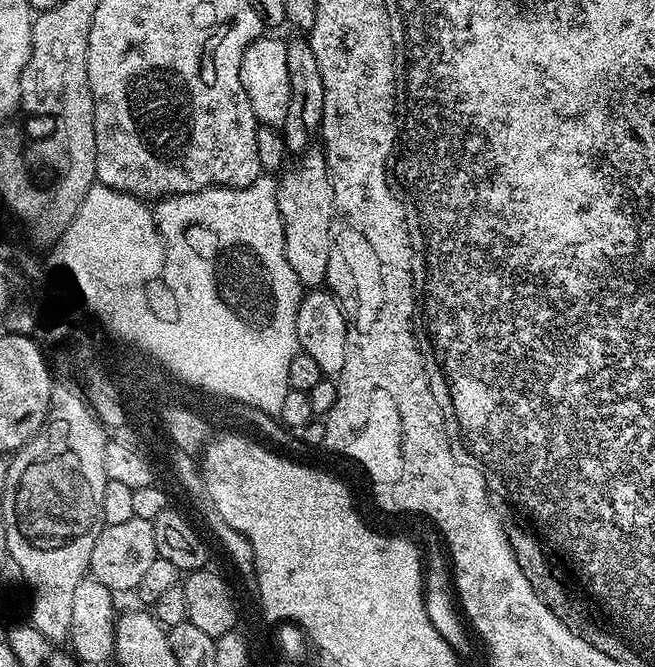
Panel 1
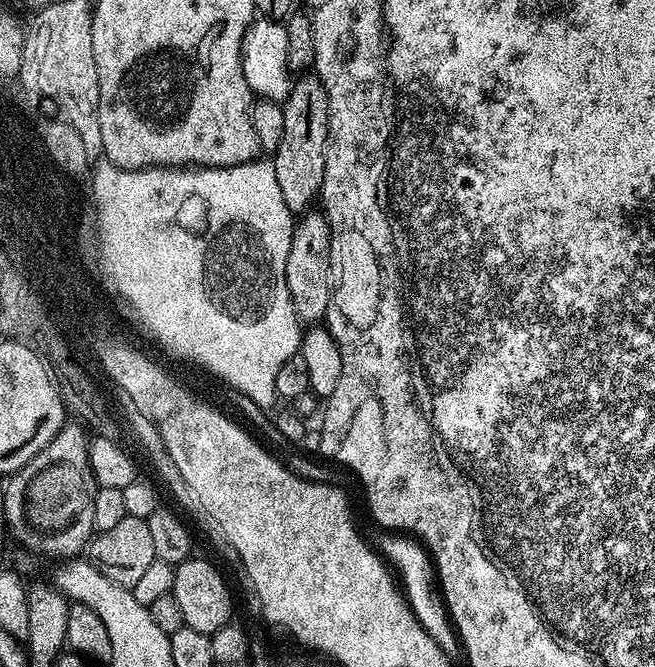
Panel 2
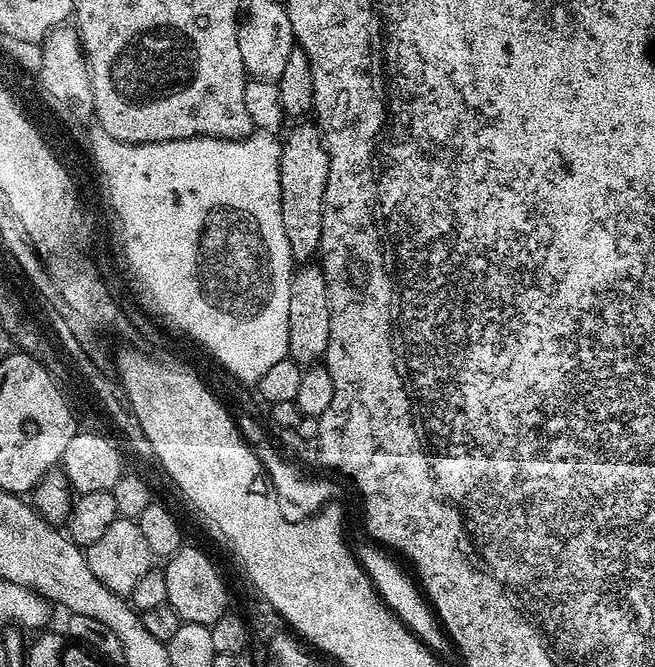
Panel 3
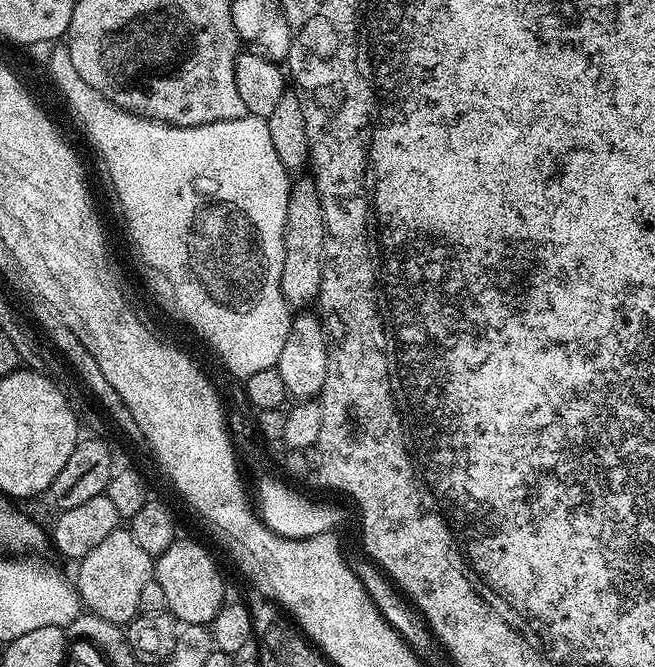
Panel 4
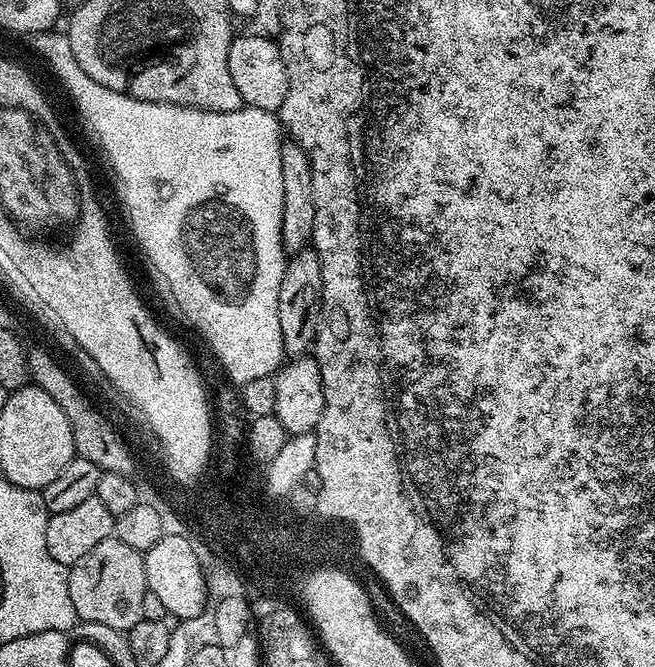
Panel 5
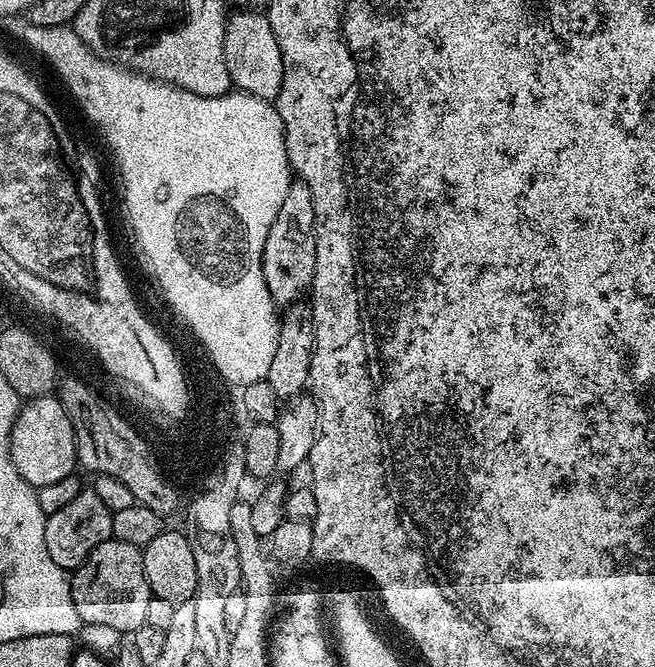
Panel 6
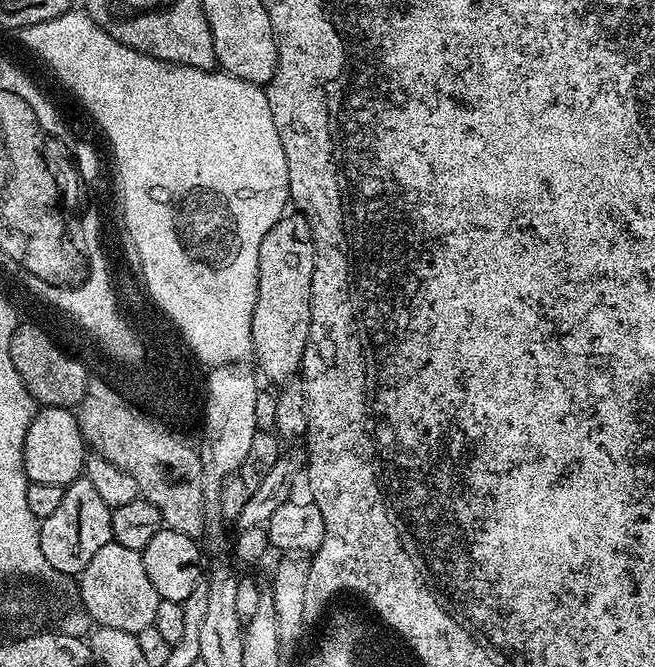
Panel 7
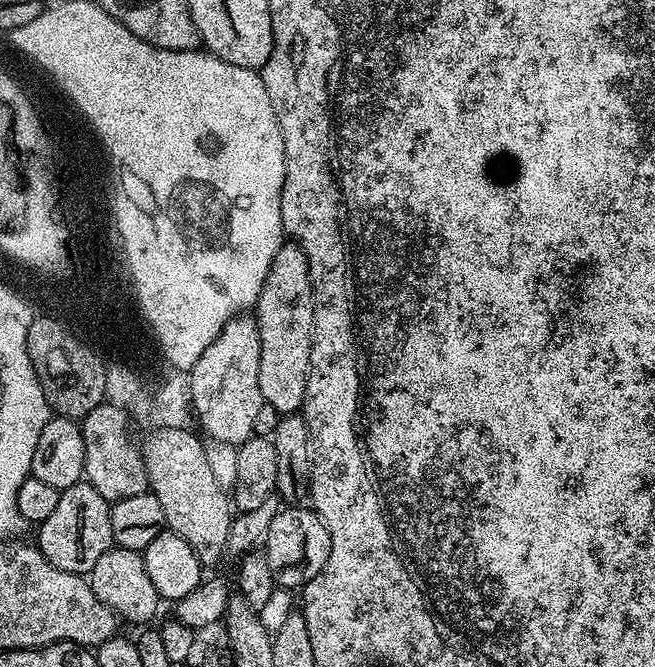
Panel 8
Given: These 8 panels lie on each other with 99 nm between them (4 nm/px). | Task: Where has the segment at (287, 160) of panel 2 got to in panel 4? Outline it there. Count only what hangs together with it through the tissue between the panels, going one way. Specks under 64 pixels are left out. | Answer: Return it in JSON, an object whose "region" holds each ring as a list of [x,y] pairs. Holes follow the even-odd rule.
{"region":[[[304,174],[293,179],[288,189],[286,222],[284,223],[284,257],[282,258],[282,294],[289,309],[308,310],[320,299],[322,266],[324,265],[324,219],[316,193],[316,181]]]}

